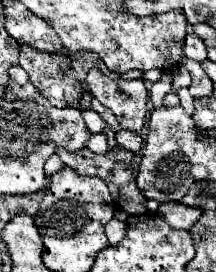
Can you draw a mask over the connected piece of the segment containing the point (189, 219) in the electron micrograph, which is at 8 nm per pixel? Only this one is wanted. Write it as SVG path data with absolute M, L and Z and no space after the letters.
M160 203L158 213L164 217L164 221L168 221L168 225L176 229L190 229L200 217L200 209L180 203Z

